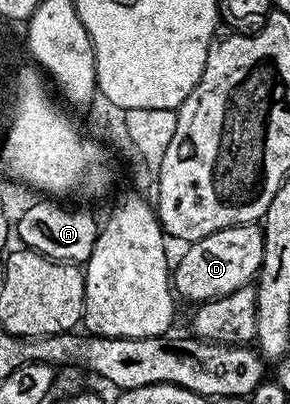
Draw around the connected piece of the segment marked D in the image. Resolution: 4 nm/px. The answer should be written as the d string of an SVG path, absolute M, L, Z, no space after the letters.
M259 223L235 224L229 228L218 230L201 240L191 241L188 248L180 256L180 261L174 264L174 288L191 302L203 302L206 300L218 300L220 297L230 294L234 290L251 285L257 272L262 266L262 254L264 253L264 230Z

